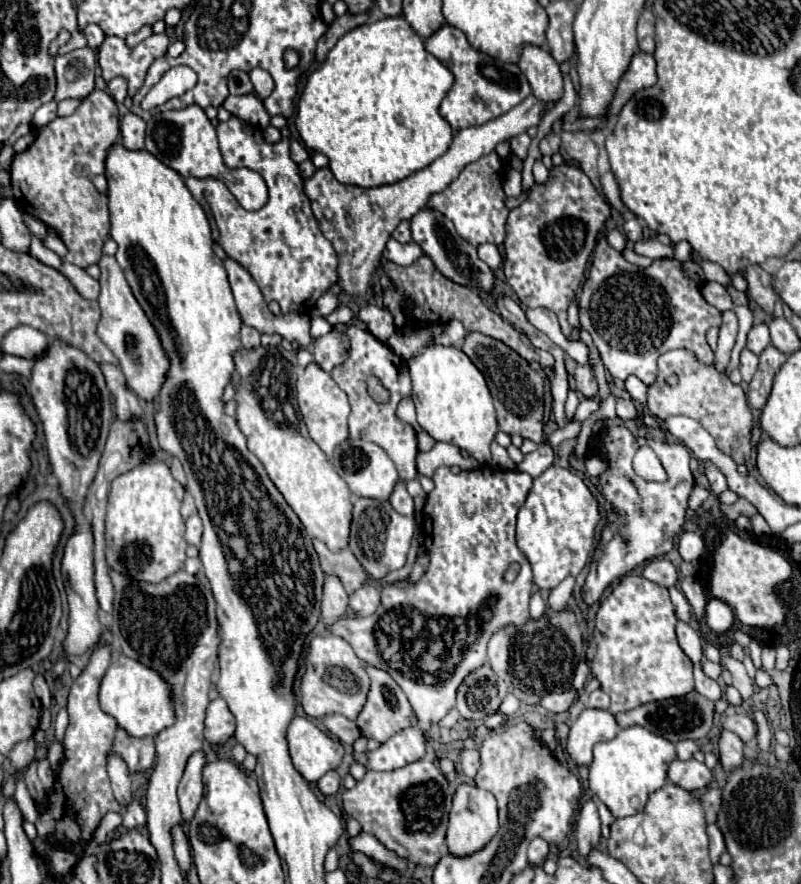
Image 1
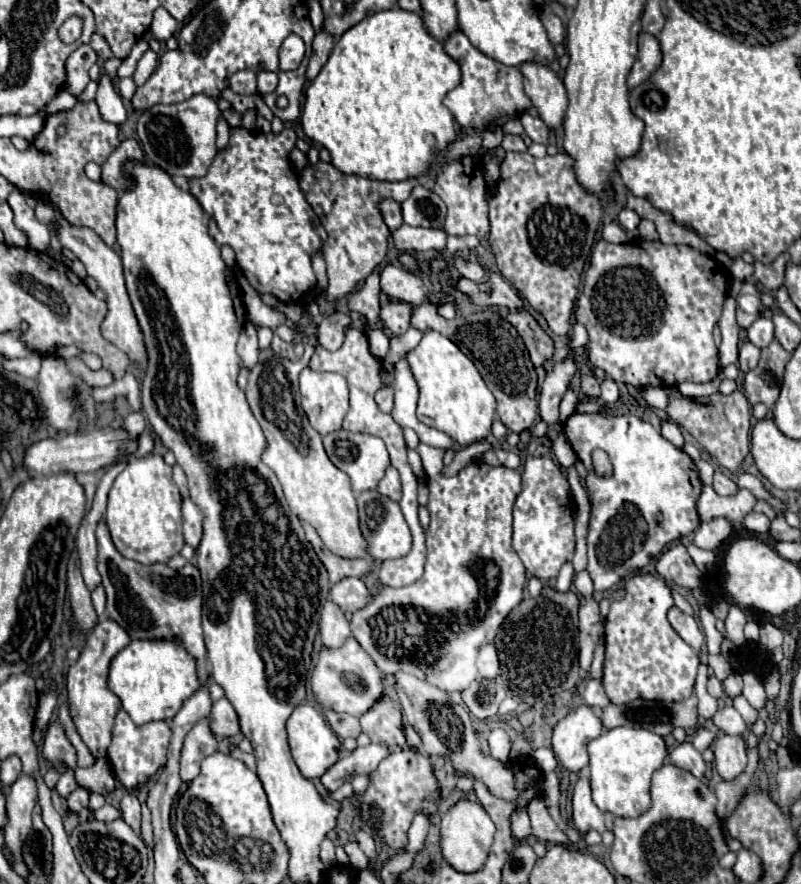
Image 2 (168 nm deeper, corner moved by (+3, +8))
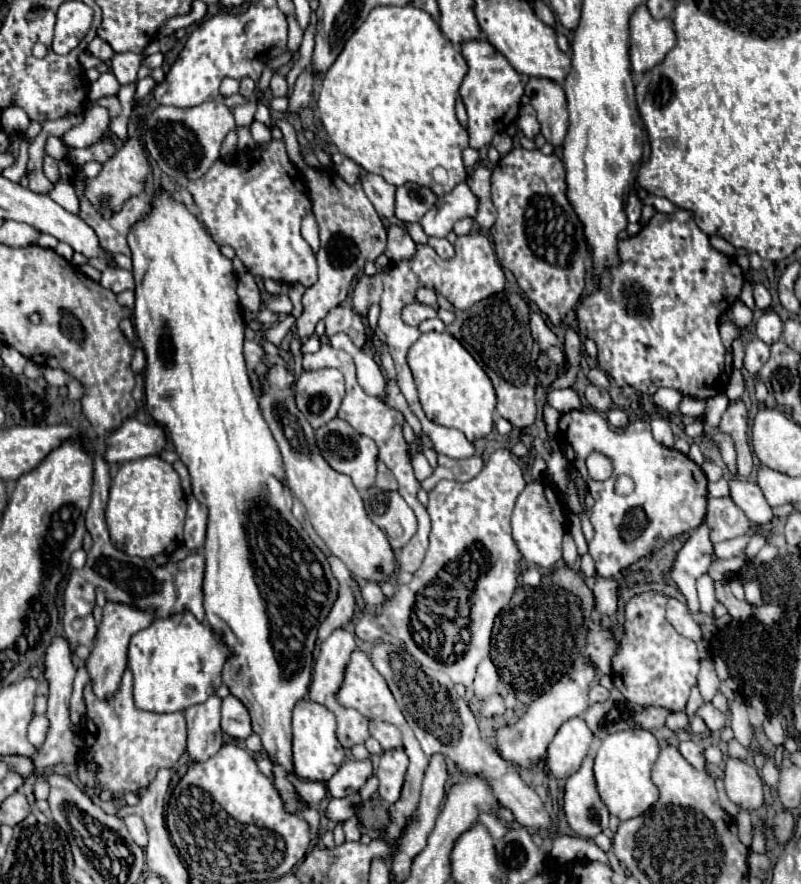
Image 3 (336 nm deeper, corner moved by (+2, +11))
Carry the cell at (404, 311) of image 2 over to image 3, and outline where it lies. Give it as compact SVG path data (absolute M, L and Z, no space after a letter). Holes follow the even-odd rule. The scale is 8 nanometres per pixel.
M413 302L413 304L407 304L403 310L401 310L401 318L405 324L409 326L419 326L421 320L425 318L433 318L437 316L435 310L431 306L425 306L425 304L419 304L419 302Z

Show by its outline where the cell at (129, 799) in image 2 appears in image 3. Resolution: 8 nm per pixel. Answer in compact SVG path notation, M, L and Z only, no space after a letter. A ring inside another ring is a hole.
M137 814L125 816L125 826L127 826L131 838L133 838L141 848L145 848L145 844L147 844L147 832L145 832L145 822L141 820L141 816L137 816Z

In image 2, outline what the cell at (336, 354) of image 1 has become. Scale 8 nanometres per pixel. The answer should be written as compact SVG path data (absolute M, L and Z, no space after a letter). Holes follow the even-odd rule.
M334 311L332 315L326 315L322 323L318 325L318 343L328 349L336 351L344 343L346 329L352 325L352 317L348 313L338 313Z

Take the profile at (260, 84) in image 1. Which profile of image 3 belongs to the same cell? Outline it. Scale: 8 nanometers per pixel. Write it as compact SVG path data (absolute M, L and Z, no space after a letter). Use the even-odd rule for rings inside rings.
M273 74L269 88L271 88L271 94L273 94L273 96L285 96L285 92L287 92L287 80L285 80L283 76Z

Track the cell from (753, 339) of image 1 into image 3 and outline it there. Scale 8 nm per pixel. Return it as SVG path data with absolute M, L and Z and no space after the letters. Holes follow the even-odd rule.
M763 312L761 318L755 322L755 336L765 344L781 340L781 334L783 334L783 322L775 312Z

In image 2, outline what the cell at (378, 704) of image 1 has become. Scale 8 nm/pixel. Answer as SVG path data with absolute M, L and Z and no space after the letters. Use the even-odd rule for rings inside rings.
M384 695L368 713L360 717L360 725L372 743L384 743L390 749L404 745L404 719L394 697Z

